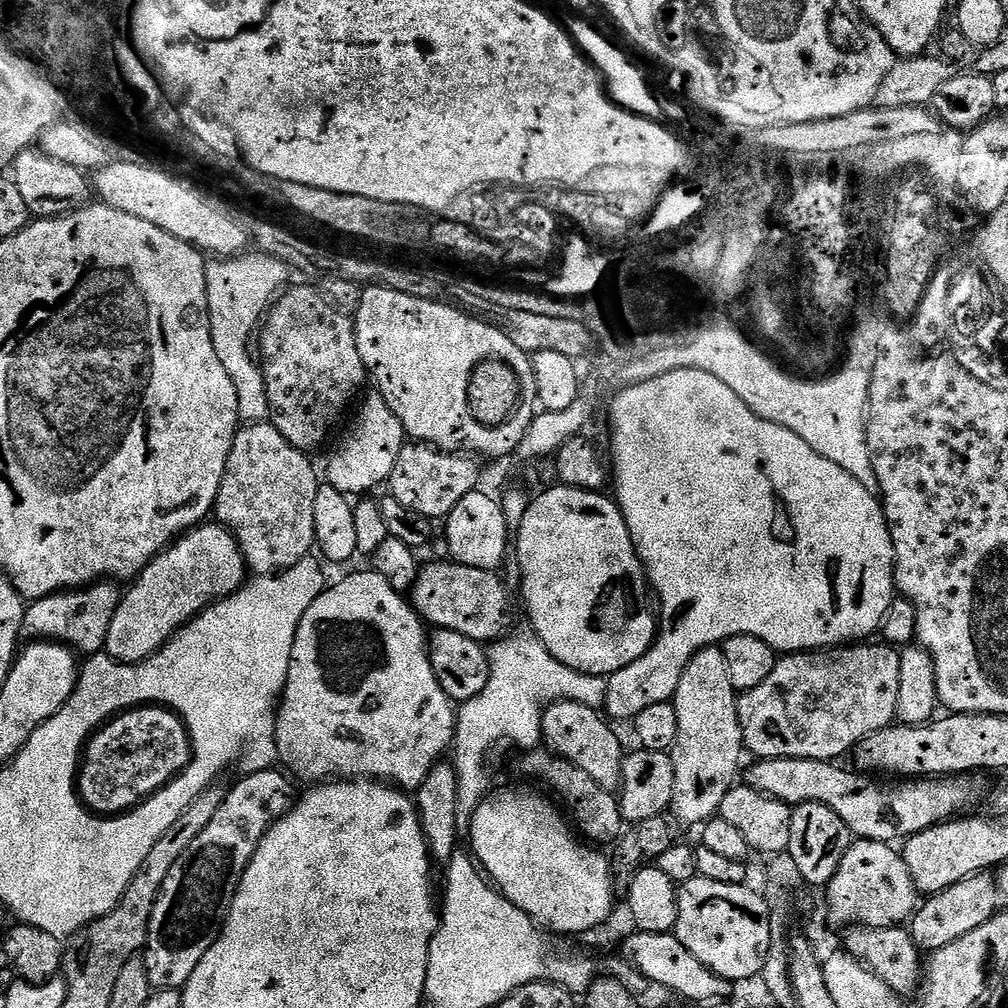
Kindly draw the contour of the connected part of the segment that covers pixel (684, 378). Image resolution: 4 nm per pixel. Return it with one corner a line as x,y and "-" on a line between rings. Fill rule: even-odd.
674,370
670,374
650,378
650,382
630,384
621,389
612,400
610,468
611,471
612,468
616,471
614,499
620,505
620,513
624,515
650,588
661,595
662,610
658,615
656,639
646,650
646,654
630,662
630,666
607,677
608,689
604,708
613,721
632,722
638,714
642,714
642,710
646,710
646,706
669,703
675,697
678,682
682,682
686,666
695,658
697,652
701,652
703,648
723,645
724,641
732,636
753,636
776,649
777,653
791,654
827,650
833,646
847,645
849,642
860,642
871,637
868,636
871,632
881,631
884,615
890,610
898,589
896,551
884,517
884,506
877,493
866,490
866,486
862,486
858,478
850,478
850,474
846,474
842,466
834,466
830,458
822,458
822,454
810,450
810,446
806,446
806,442
802,442
798,434
774,422
758,418
758,414
754,414
754,410
750,410
750,406
746,406
746,402
742,402
742,398
738,398
738,394
730,390
730,386
726,386
726,382
718,382
718,378
714,378
714,374
706,374
706,370

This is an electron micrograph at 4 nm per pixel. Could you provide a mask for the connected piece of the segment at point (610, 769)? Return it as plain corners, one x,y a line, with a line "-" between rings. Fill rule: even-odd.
558,700
544,709
542,740
555,755
586,770
586,774
590,774
598,786
615,793
620,787
620,768
624,765
626,752
625,749
620,749
620,740
611,728
613,725
600,715
597,709
590,706
582,706
573,700

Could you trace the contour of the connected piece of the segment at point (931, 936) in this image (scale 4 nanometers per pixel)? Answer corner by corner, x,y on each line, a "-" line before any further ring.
988,874
971,876
946,890
935,892
917,907
916,914
910,921
914,942
924,954
942,950
942,946
950,946
950,942
958,942
962,934
978,930
982,922
996,915
998,911
996,900
998,901
996,881

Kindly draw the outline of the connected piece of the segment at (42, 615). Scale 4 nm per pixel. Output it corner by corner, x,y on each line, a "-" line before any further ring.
97,582
87,588
55,592
41,600
31,601
24,610
23,635
36,642
66,644
73,652
91,658
105,651
110,622
120,605
121,589
112,582

